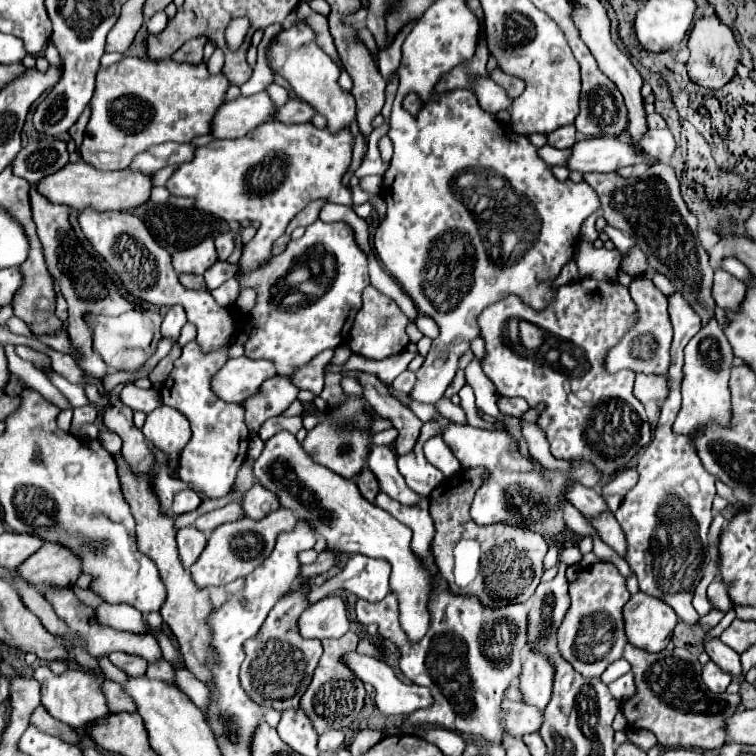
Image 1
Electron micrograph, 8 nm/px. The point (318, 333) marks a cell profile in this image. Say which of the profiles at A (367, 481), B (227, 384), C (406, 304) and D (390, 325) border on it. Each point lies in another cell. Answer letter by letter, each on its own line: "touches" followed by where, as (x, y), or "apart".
A: apart
B: touches (264, 358)
C: touches (367, 269)
D: touches (357, 312)

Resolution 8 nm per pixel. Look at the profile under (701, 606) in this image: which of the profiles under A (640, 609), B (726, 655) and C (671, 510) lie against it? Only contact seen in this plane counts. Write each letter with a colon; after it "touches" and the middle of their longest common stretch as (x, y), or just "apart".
A: apart
B: apart
C: touches (694, 591)

